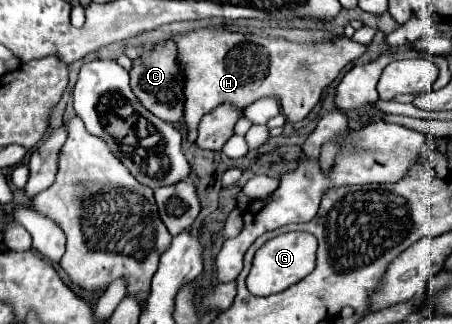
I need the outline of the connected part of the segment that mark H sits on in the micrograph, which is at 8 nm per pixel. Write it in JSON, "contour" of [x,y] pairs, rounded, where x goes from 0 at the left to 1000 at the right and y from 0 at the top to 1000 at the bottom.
{"contour":[[[436,86],[378,105],[392,142],[392,204],[409,241],[405,377],[418,401],[418,438],[436,420],[440,370],[485,321],[511,321],[542,340],[577,302],[613,302],[631,364],[644,383],[666,377],[710,309],[715,278],[750,235],[750,222],[812,160],[772,117],[728,130],[639,130],[591,105],[515,99],[498,86]]]}

